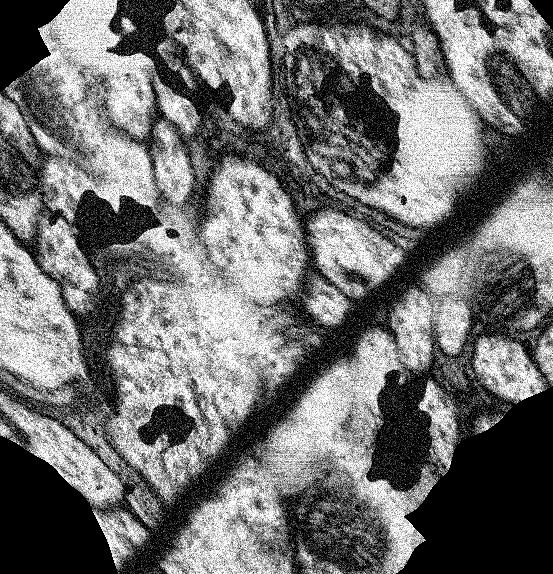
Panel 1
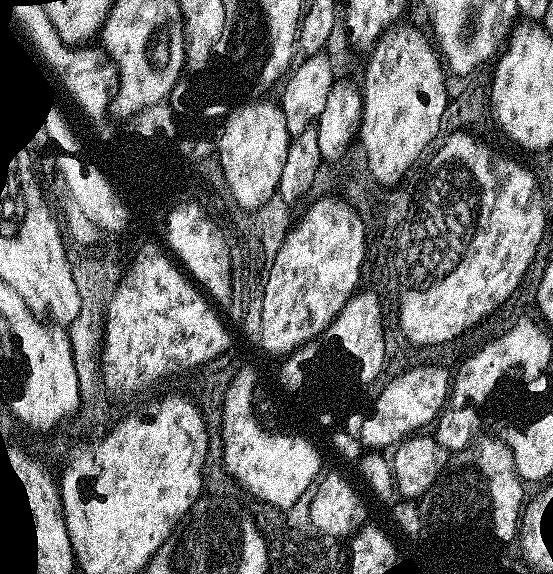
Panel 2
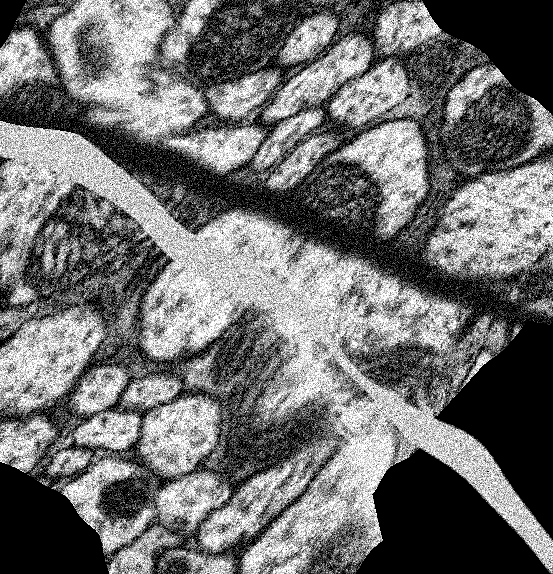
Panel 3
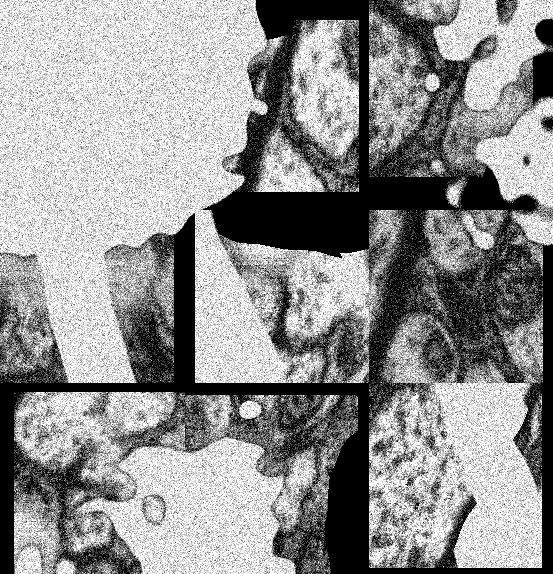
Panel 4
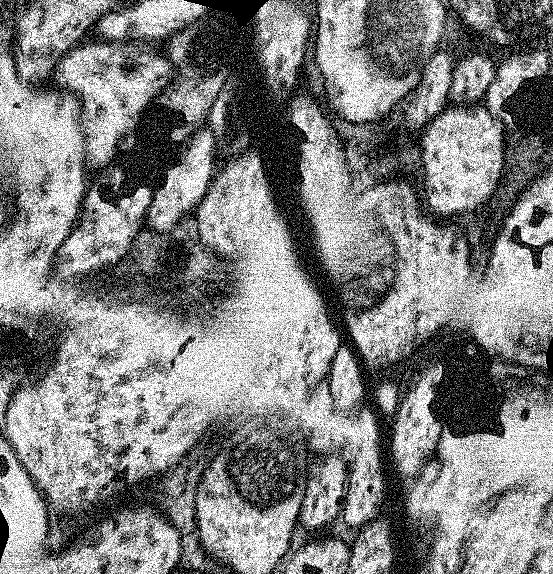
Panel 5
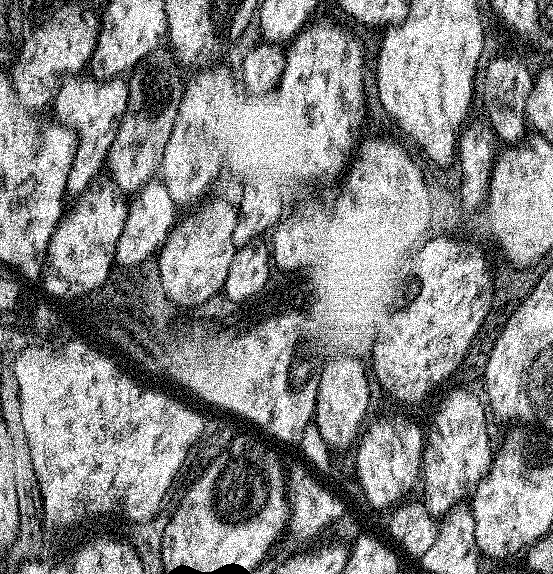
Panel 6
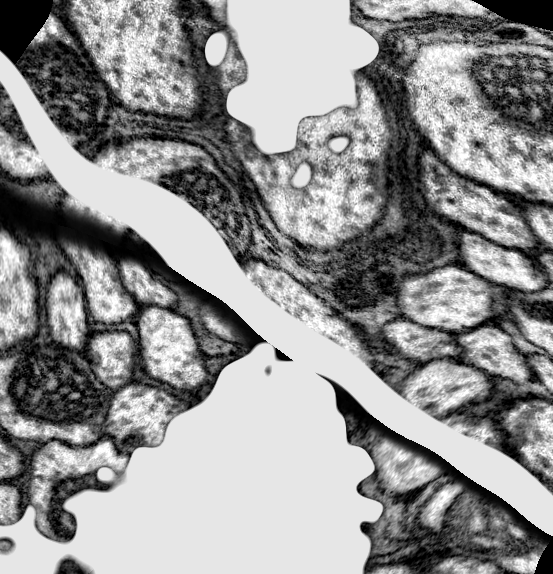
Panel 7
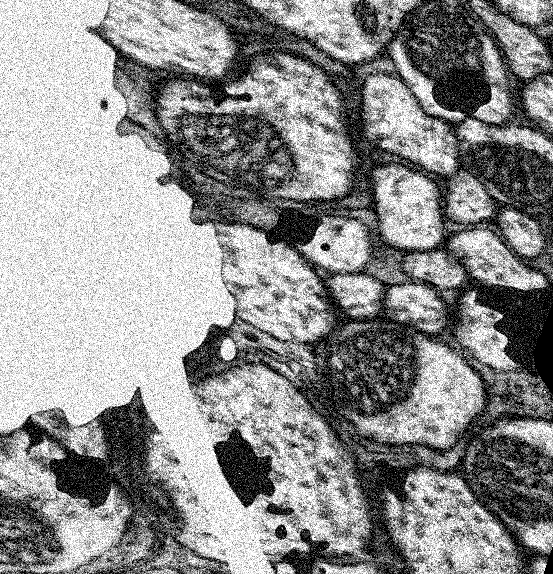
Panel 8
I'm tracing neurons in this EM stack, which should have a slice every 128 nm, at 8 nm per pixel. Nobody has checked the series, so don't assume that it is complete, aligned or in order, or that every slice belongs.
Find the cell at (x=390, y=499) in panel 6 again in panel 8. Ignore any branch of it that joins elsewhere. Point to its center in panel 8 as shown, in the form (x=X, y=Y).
(x=410, y=204)

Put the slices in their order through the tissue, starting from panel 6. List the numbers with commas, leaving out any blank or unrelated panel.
6, 4, 5, 8, 7, 3, 2, 1

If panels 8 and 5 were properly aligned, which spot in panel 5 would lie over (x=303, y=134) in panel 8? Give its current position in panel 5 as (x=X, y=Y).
(x=401, y=296)

